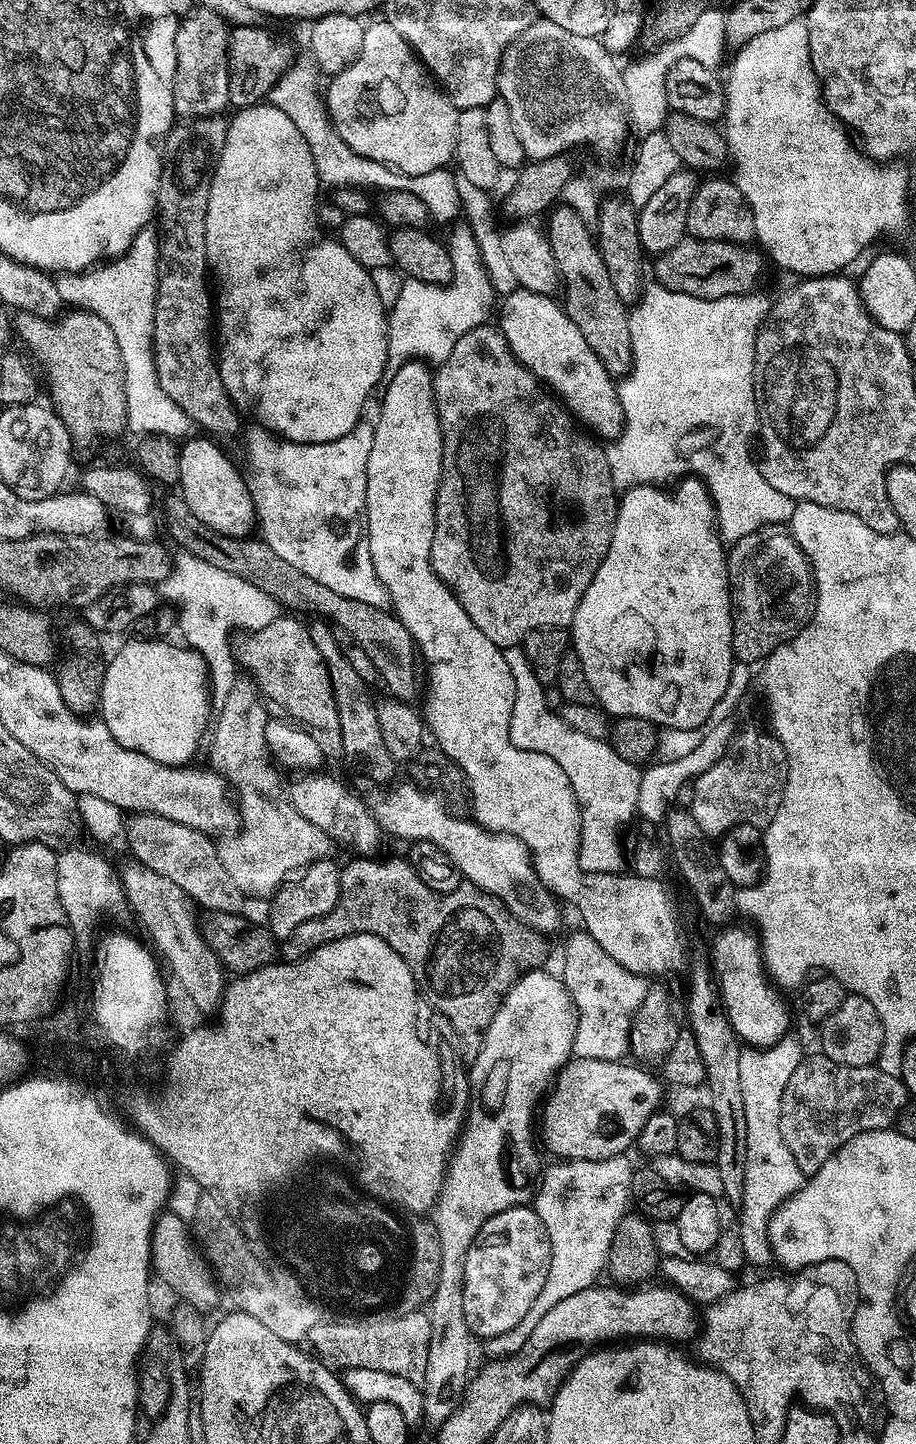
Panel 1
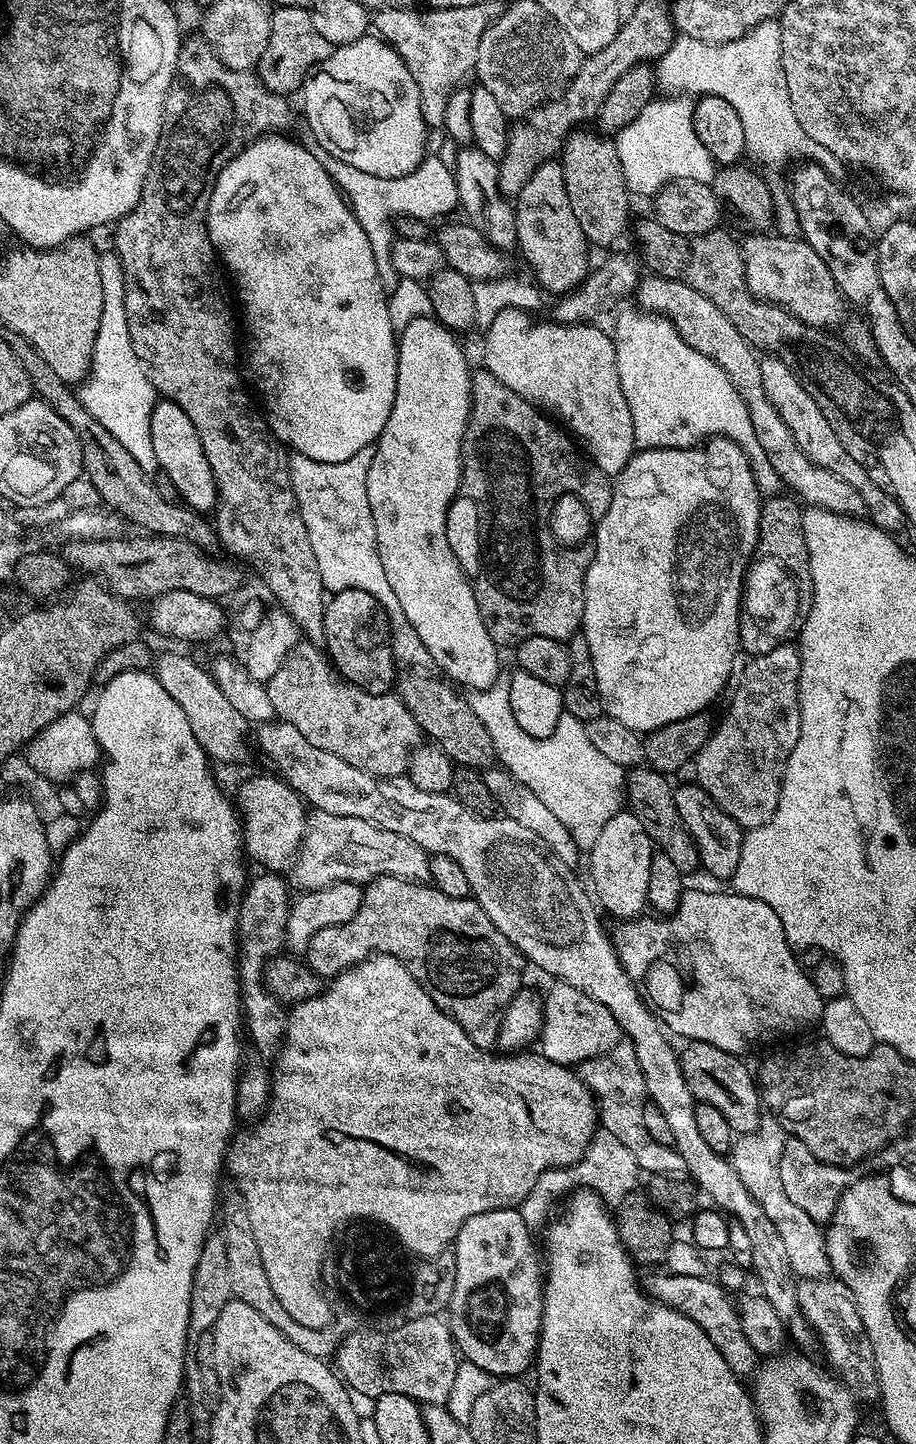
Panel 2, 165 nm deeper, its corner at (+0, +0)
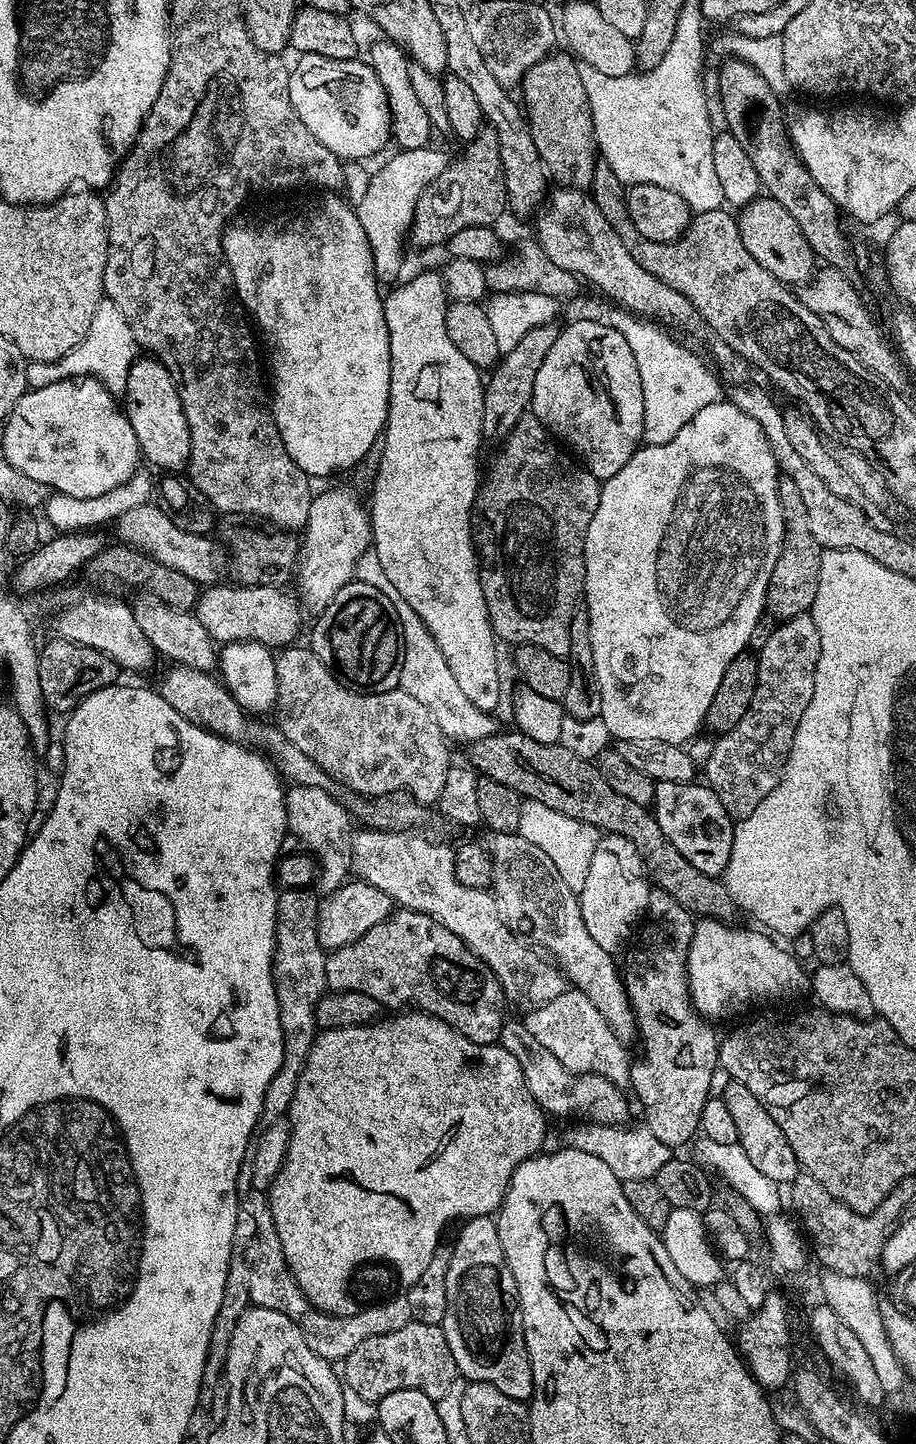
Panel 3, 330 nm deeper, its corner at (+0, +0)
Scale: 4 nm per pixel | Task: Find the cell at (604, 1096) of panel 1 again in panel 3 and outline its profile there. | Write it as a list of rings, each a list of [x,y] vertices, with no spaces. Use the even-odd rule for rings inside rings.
[[[404,1010],[389,1016],[392,1016],[389,1020],[381,1019],[371,1024],[326,1028],[317,1035],[298,1078],[294,1100],[288,1107],[286,1119],[289,1124],[289,1146],[284,1162],[274,1178],[272,1187],[266,1193],[266,1208],[272,1214],[272,1225],[274,1230],[278,1230],[278,1242],[282,1242],[282,1254],[286,1258],[286,1266],[294,1282],[298,1282],[302,1294],[306,1294],[306,1298],[315,1308],[335,1316],[349,1315],[349,1273],[361,1264],[383,1262],[396,1273],[397,1281],[401,1285],[418,1282],[418,1278],[426,1274],[426,1266],[430,1266],[430,1262],[438,1254],[439,1248],[436,1247],[440,1244],[444,1224],[450,1223],[451,1220],[459,1221],[461,1218],[492,1216],[504,1200],[514,1170],[543,1149],[540,1147],[543,1146],[544,1135],[548,1132],[548,1124],[544,1121],[546,1113],[536,1105],[534,1098],[528,1093],[518,1060],[499,1042],[470,1042],[470,1038],[466,1038],[458,1030],[451,1028],[446,1021],[439,1020],[429,1012]]]

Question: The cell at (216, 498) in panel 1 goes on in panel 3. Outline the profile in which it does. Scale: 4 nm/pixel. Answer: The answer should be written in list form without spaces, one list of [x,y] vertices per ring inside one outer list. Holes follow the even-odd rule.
[[[137,358],[130,366],[122,407],[130,426],[134,426],[134,438],[138,438],[141,457],[161,468],[161,473],[180,474],[187,469],[190,458],[190,426],[186,426],[186,414],[169,370],[158,359],[144,359],[148,360]]]

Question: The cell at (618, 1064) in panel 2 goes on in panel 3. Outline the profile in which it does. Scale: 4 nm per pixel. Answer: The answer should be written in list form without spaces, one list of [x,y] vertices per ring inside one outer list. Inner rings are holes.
[[[512,1018],[505,1019],[500,1027],[499,1044],[508,1050],[518,1060],[518,1066],[522,1068],[524,1081],[528,1087],[528,1093],[534,1098],[538,1107],[543,1108],[545,1113],[556,1116],[585,1116],[585,1121],[593,1124],[623,1125],[628,1116],[628,1104],[624,1101],[625,1093],[608,1080],[602,1080],[599,1076],[591,1074],[577,1074],[566,1071],[530,1034],[527,1023],[520,1024]]]

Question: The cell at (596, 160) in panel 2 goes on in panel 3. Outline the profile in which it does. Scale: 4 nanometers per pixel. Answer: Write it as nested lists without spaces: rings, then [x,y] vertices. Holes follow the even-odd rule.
[[[553,51],[530,66],[518,85],[518,92],[521,92],[522,107],[528,118],[530,138],[534,138],[538,158],[542,158],[544,171],[548,173],[551,183],[561,188],[588,190],[592,187],[598,163],[590,102],[582,87],[577,61],[567,51],[560,51]]]

